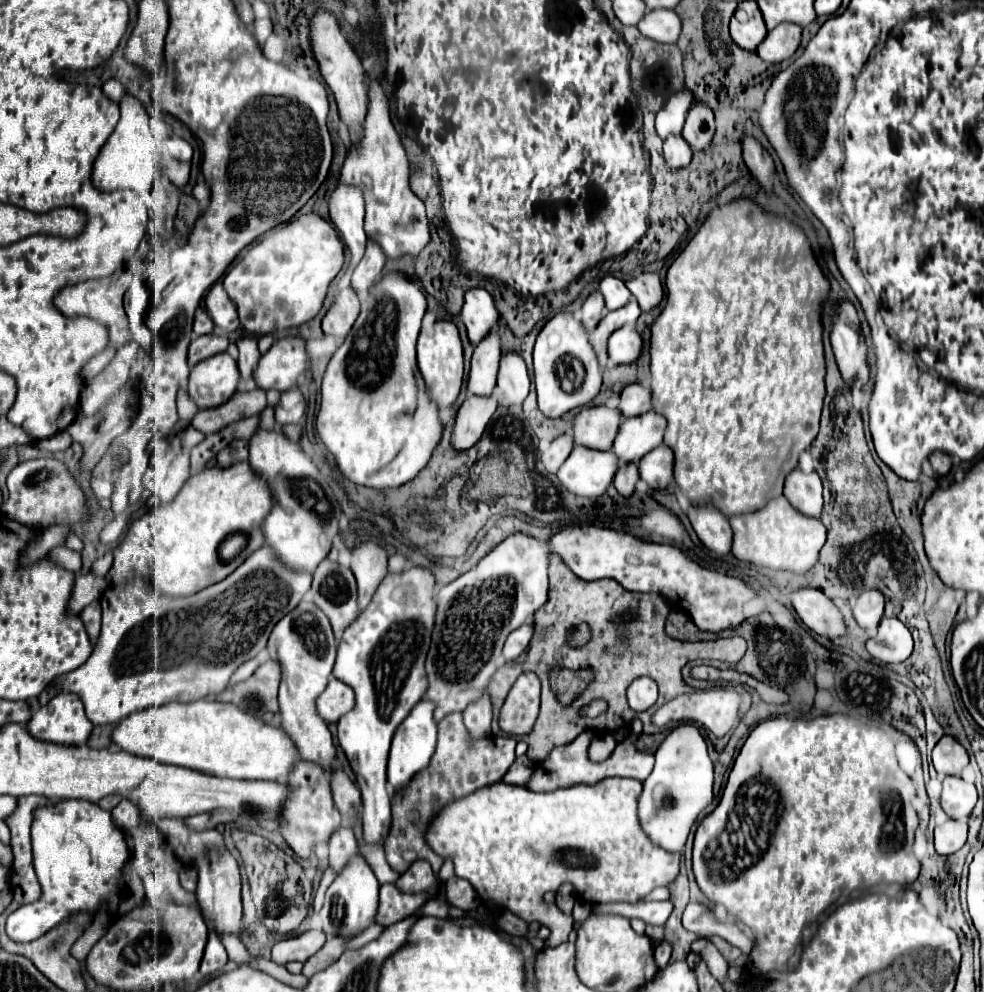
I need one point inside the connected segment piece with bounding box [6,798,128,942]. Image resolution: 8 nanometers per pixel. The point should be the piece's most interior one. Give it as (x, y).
(78, 853)

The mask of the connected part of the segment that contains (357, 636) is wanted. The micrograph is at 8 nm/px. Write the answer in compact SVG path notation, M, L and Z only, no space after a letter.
M410 568L402 574L388 574L382 584L378 586L370 606L346 628L340 644L338 656L332 674L340 678L344 684L352 686L356 692L354 710L344 714L338 720L338 742L350 760L350 766L356 774L356 782L362 792L362 828L364 828L364 842L368 846L384 844L388 836L392 814L390 814L390 794L386 790L386 760L390 750L390 740L398 724L412 712L412 708L422 700L428 682L424 672L424 660L430 646L430 634L434 626L434 576L426 568Z

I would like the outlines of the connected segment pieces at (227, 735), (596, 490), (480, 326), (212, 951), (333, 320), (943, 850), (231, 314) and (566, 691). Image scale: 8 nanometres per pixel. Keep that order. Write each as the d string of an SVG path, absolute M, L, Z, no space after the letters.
M196 700L188 704L164 704L146 708L120 720L112 740L126 752L148 756L160 764L176 764L210 776L234 780L286 780L298 762L292 738L260 718L244 714L234 704L218 700Z
M574 446L572 454L558 470L558 480L562 486L584 498L598 498L606 492L618 470L618 458L608 450L590 450L584 446Z
M474 288L466 292L464 308L462 308L462 320L466 324L466 330L470 334L470 342L478 344L482 342L492 330L498 328L498 310L494 308L492 296L482 290Z
M210 932L208 944L206 944L206 952L204 952L204 958L202 958L202 964L200 964L200 974L202 974L202 976L214 976L214 974L220 972L226 964L228 964L226 950L224 950L220 938Z
M352 288L340 290L332 308L326 312L326 316L322 320L324 334L332 334L332 336L344 340L348 336L348 332L352 330L352 326L358 318L358 312L360 312L360 302L358 302L358 296L354 294L354 290Z
M948 820L942 826L936 826L934 830L934 844L938 854L954 854L966 844L966 832L968 824L958 822L958 820Z
M216 282L210 288L210 292L204 298L204 304L206 304L206 310L208 310L214 326L218 326L222 330L228 330L228 332L238 330L240 324L238 324L236 304L228 298L226 290L222 288L222 282Z
M554 668L550 672L550 686L556 692L560 704L572 704L572 700L588 686L592 680L592 670L574 672L566 668Z

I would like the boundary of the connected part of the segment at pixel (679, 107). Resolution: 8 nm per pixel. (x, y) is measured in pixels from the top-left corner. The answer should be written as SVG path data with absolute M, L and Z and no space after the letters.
M684 88L680 94L676 92L656 114L656 132L664 140L672 134L680 134L688 116L688 110L692 108L692 94Z

